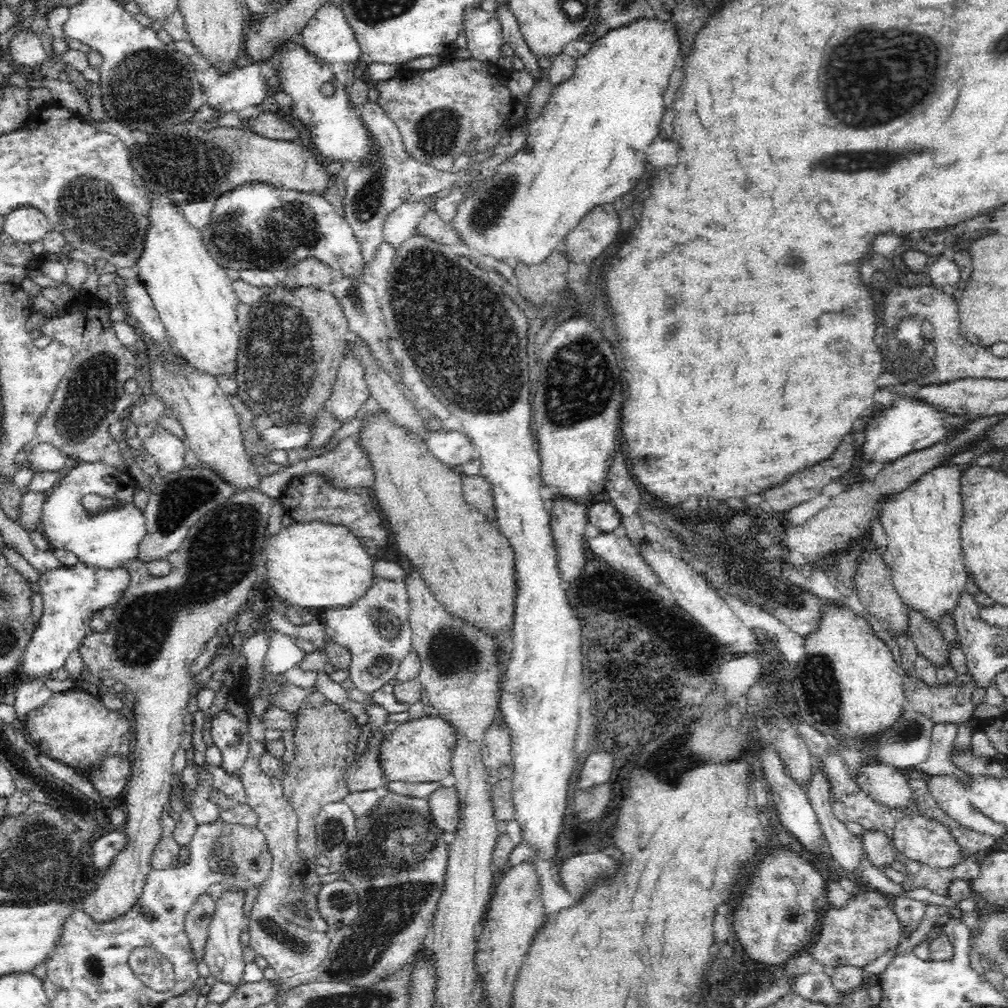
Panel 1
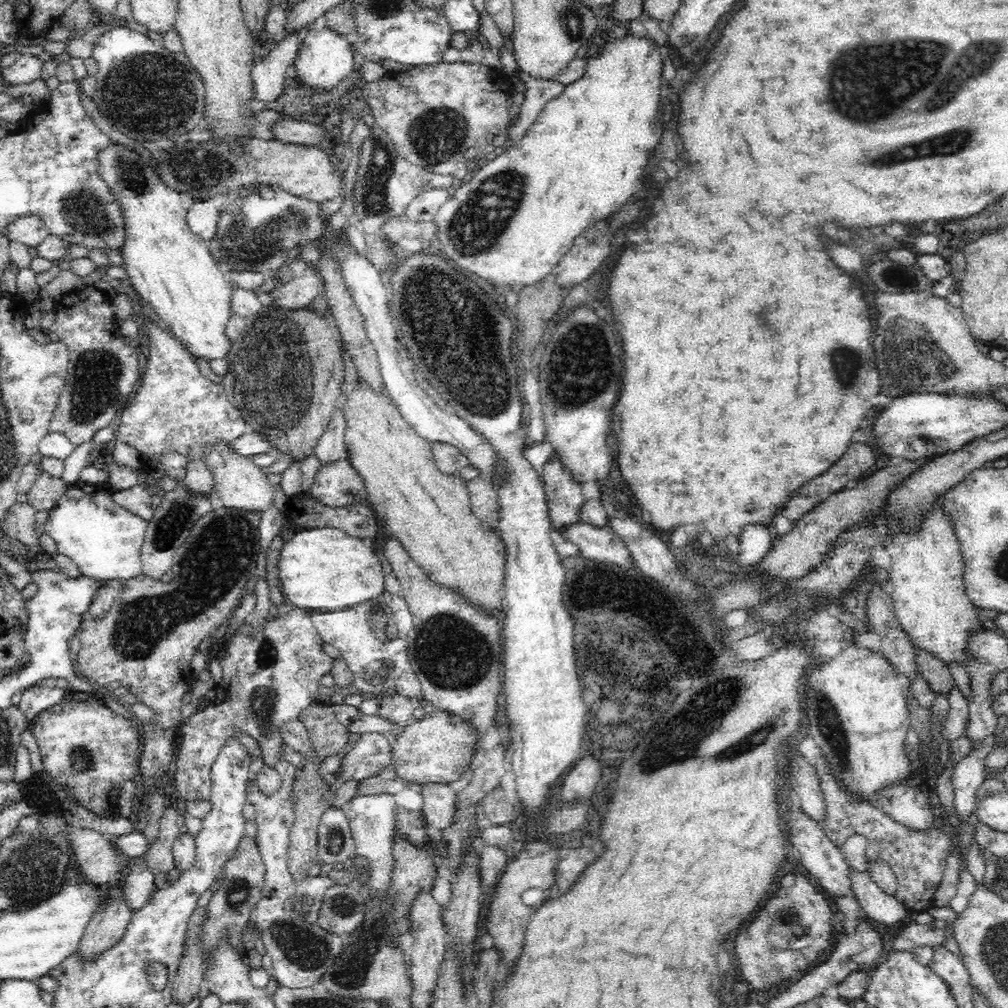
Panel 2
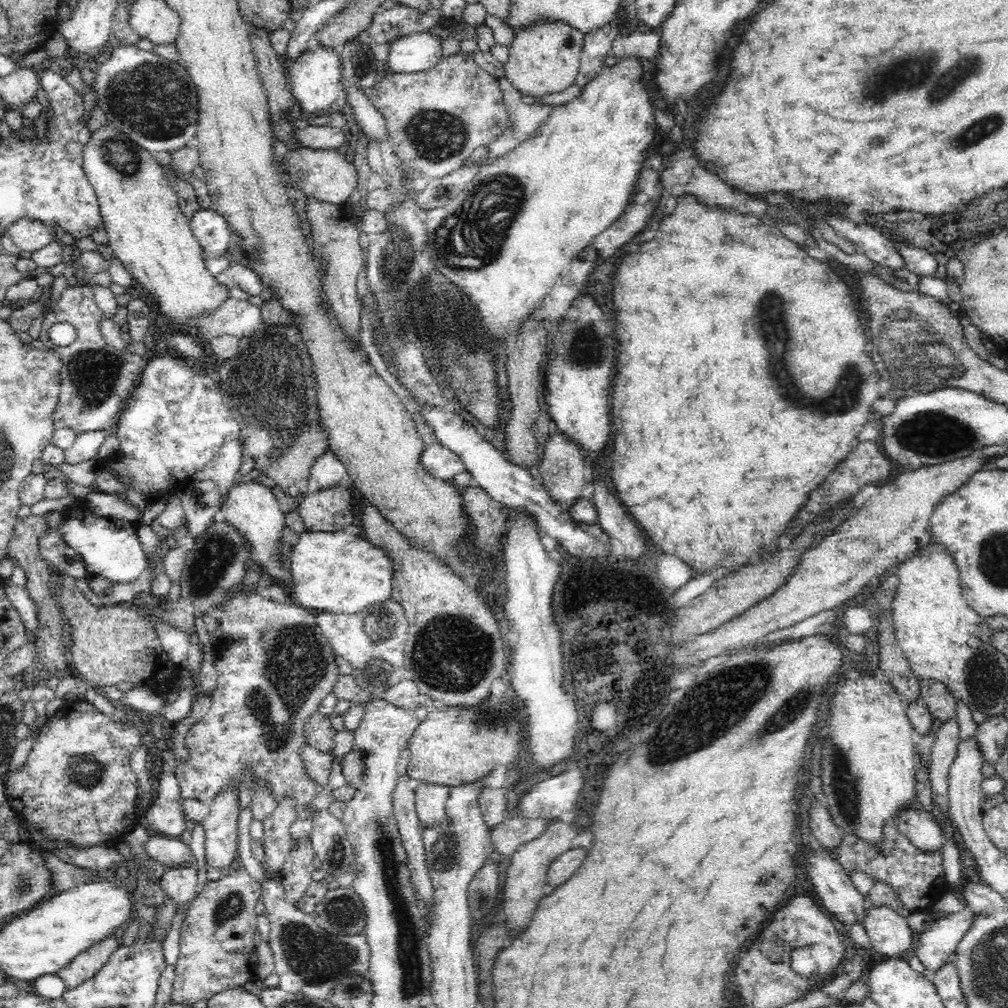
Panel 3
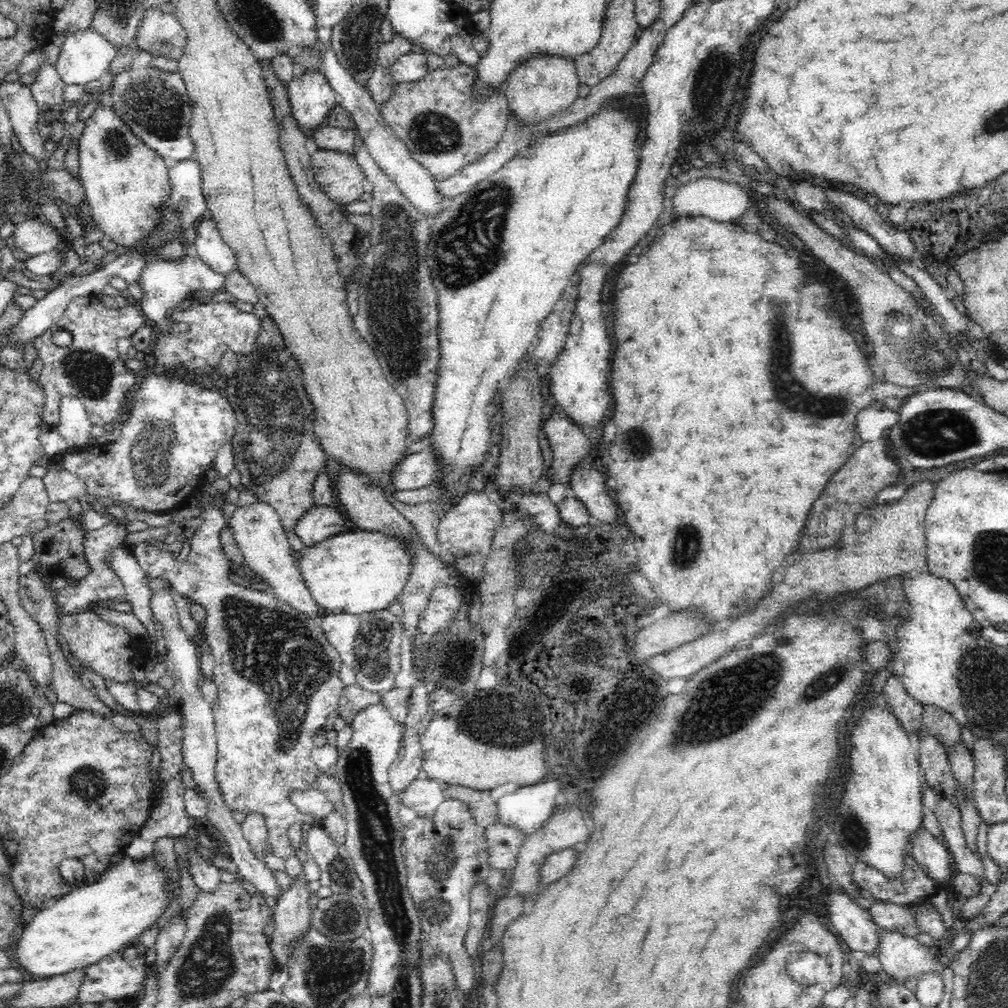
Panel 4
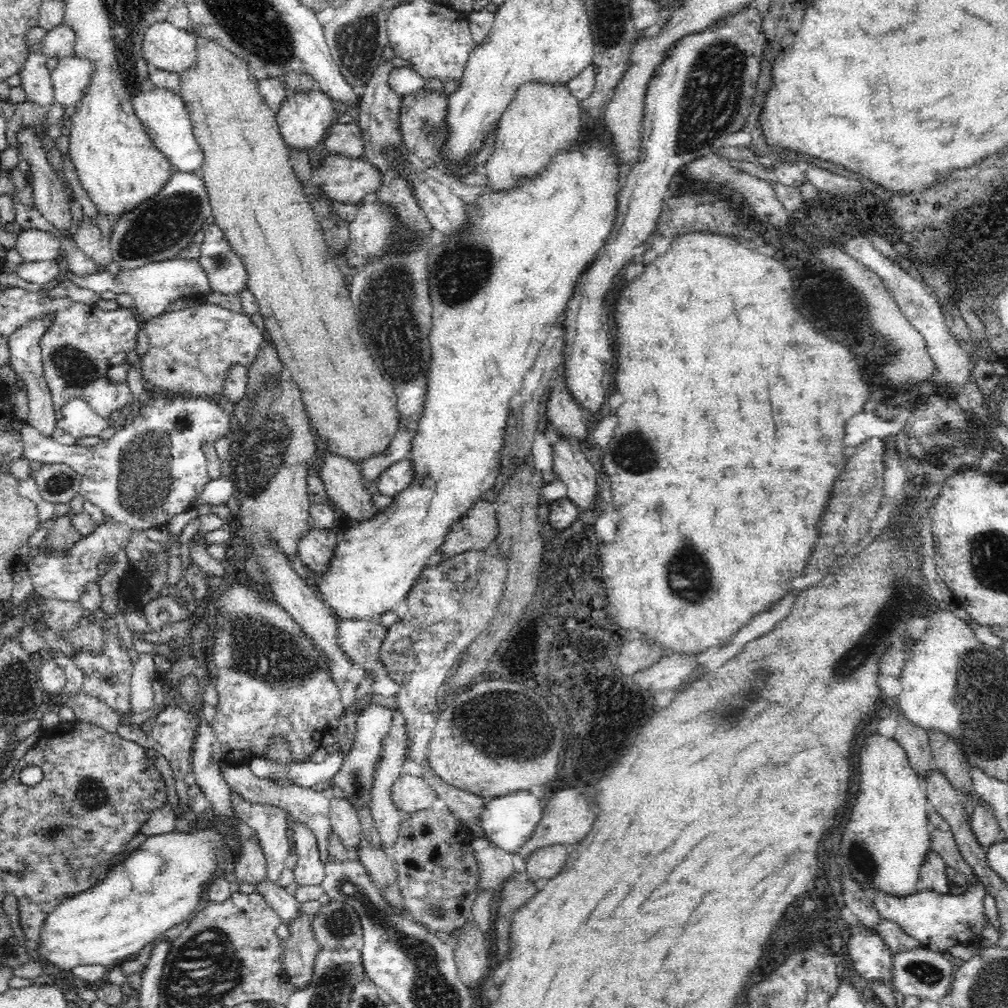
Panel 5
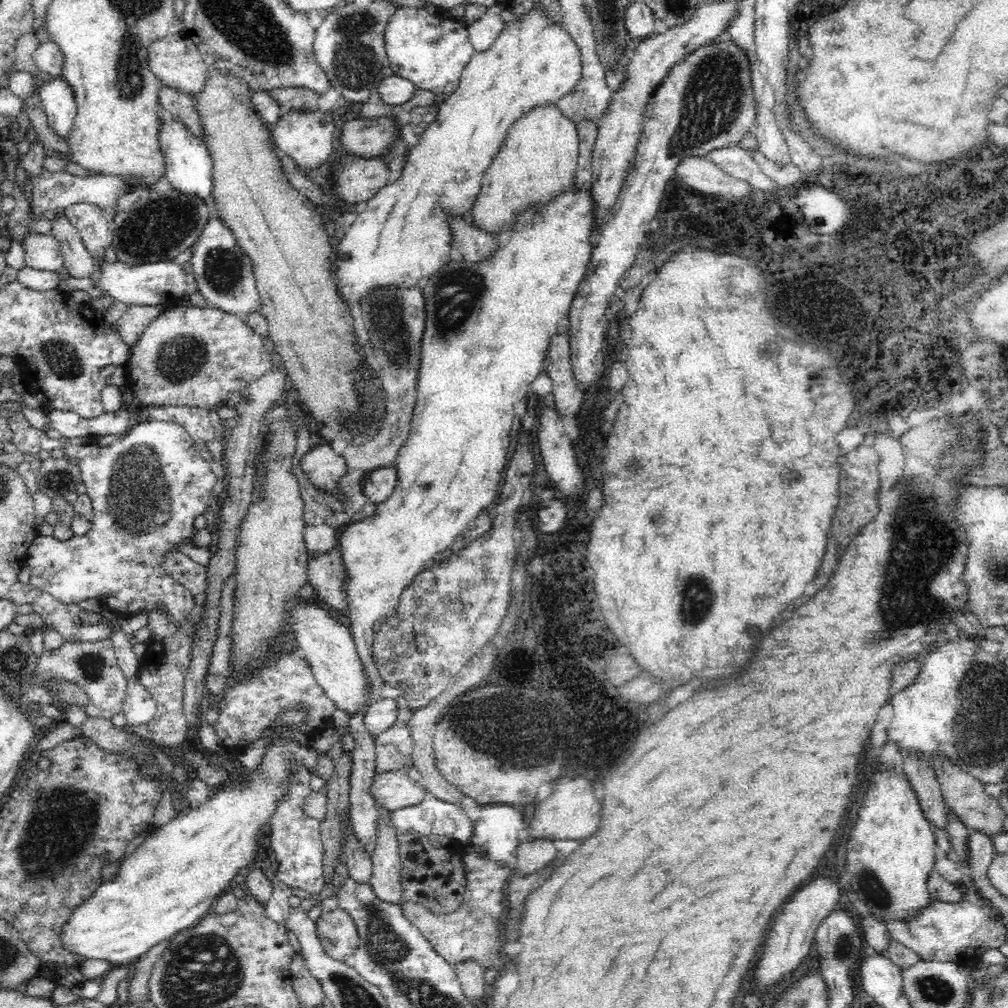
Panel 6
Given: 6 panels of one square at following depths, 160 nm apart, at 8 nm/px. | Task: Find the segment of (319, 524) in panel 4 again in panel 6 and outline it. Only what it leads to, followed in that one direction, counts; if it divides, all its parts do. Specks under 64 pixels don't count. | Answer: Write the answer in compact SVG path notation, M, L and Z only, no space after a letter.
M336 544L330 550L314 553L307 559L307 583L315 589L317 602L344 619L347 616L347 606L343 604L343 580L346 580L346 572L341 547Z

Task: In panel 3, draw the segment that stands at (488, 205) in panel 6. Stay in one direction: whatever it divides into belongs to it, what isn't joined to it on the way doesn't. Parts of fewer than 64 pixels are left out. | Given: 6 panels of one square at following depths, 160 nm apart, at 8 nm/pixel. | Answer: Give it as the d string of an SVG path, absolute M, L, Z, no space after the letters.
M534 20L532 24L526 24L514 32L514 40L509 46L509 57L504 66L505 77L521 94L534 98L562 90L574 84L585 38L585 32L565 20Z

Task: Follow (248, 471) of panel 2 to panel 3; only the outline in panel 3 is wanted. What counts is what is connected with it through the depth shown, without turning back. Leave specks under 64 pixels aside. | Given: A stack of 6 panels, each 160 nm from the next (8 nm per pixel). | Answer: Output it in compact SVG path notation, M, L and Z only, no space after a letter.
M251 479L248 482L233 483L229 487L230 490L224 502L220 505L216 520L230 522L241 534L245 535L246 539L250 539L254 545L254 550L250 554L252 563L262 567L264 573L271 577L272 583L284 584L289 588L292 580L292 578L288 579L290 571L285 570L279 560L282 549L280 537L284 529L285 514L280 510L278 500L274 497L273 485L266 479Z

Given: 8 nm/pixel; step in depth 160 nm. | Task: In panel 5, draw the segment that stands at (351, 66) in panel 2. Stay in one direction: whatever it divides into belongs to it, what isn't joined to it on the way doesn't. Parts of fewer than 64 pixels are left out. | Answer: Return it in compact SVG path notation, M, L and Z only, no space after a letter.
M318 87L316 89L294 91L285 97L276 113L276 120L280 125L280 132L286 144L305 151L318 146L337 118L334 111L334 99L330 98L326 91L322 91Z

